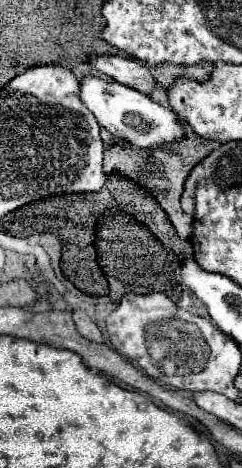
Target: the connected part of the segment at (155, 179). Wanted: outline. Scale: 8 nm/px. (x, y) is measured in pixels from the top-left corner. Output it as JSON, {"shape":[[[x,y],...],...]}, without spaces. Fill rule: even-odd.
{"shape":[[[192,133],[192,137],[188,137],[186,143],[178,145],[178,153],[176,151],[166,151],[166,149],[154,149],[154,151],[142,151],[142,149],[130,149],[124,145],[108,145],[104,147],[104,173],[120,173],[122,177],[128,177],[130,181],[134,181],[136,185],[144,187],[146,191],[150,191],[154,195],[154,199],[160,203],[160,207],[166,211],[168,219],[172,221],[172,225],[176,227],[178,235],[182,239],[190,239],[192,237],[192,217],[188,217],[182,207],[180,207],[180,195],[184,191],[184,181],[190,175],[192,167],[198,165],[208,153],[212,153],[218,147],[216,141],[208,141],[208,139],[200,139],[196,133]]]}

